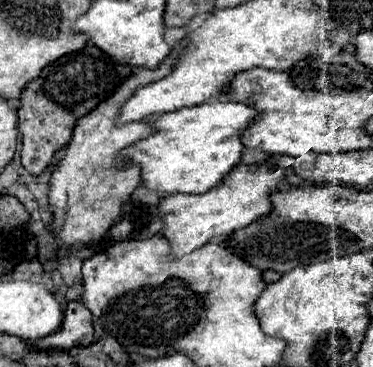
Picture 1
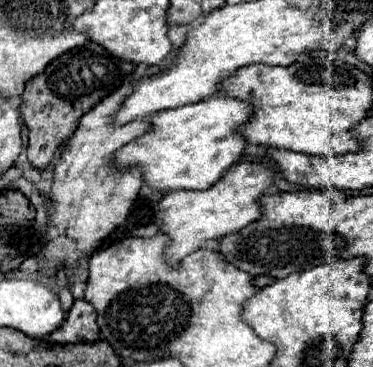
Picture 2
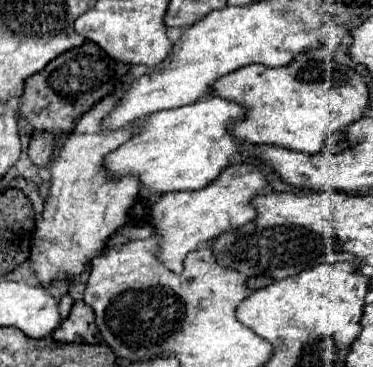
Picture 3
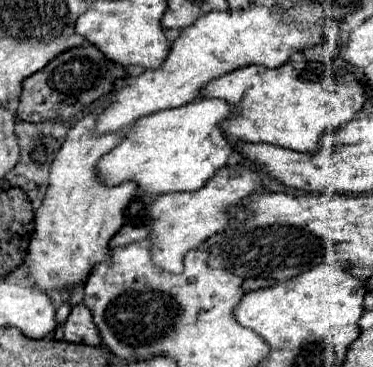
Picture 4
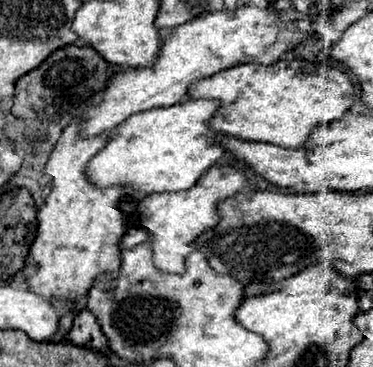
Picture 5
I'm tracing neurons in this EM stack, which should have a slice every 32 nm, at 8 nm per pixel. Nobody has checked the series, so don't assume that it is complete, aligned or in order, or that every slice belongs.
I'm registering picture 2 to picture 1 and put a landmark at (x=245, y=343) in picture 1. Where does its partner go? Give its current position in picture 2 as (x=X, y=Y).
(x=240, y=347)

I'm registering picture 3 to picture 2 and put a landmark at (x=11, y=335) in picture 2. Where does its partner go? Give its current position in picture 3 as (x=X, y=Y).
(x=11, y=335)

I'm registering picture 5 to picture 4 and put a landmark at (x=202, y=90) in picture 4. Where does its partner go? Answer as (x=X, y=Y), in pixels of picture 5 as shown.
(x=197, y=88)

